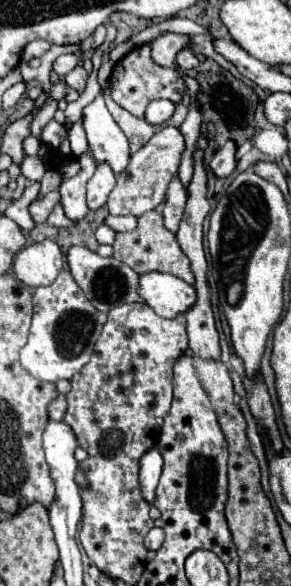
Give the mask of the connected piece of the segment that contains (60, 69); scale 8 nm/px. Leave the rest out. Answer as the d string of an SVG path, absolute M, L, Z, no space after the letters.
M59 55L53 63L53 71L59 75L59 77L65 77L75 65L79 63L77 55Z

